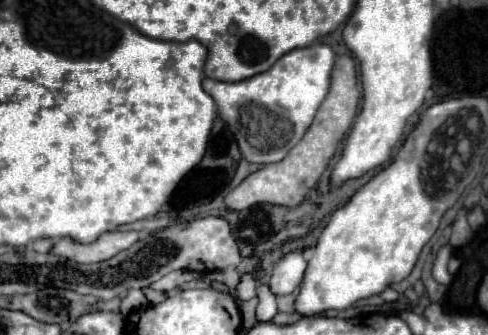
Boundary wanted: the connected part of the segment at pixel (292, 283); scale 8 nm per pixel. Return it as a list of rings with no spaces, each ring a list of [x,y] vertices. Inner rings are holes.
[[[287,252],[281,260],[273,266],[269,276],[269,288],[273,294],[291,294],[303,280],[307,262],[301,252]]]

